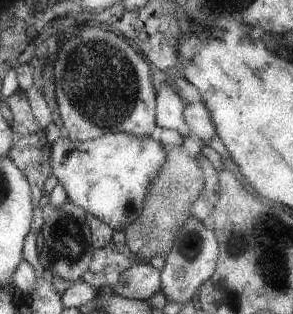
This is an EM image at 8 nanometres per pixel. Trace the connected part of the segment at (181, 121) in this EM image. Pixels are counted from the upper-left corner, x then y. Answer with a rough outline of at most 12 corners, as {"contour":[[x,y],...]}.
{"contour":[[166,82],[157,86],[157,127],[185,139],[192,130],[185,101]]}

